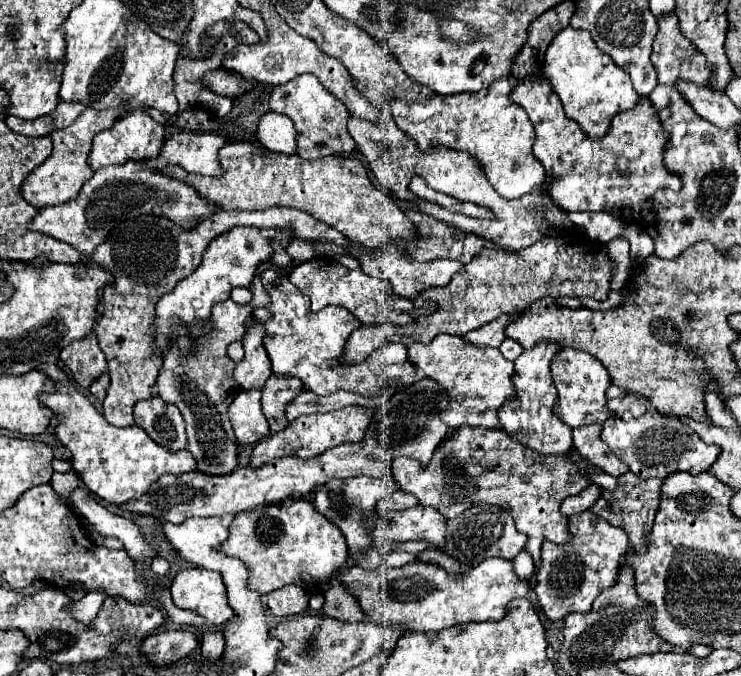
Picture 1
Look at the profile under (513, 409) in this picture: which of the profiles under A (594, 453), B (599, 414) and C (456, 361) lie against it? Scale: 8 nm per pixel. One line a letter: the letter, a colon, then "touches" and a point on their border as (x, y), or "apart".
A: touches (571, 439)
B: touches (556, 393)
C: touches (512, 398)

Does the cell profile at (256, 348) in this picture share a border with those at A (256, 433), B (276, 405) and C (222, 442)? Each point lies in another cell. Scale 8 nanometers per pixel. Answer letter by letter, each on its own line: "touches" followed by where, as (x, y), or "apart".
A: touches (252, 388)
B: touches (266, 381)
C: touches (235, 379)

